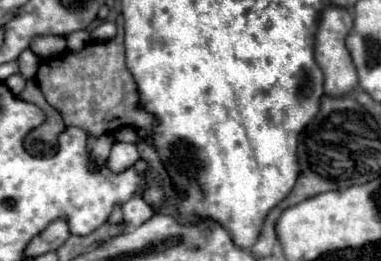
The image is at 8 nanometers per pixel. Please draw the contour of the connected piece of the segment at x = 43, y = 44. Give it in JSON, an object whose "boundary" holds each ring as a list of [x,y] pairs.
{"boundary":[[[41,35],[41,37],[35,37],[29,45],[29,49],[33,53],[39,53],[43,57],[55,57],[55,55],[63,55],[63,51],[67,49],[65,47],[67,41],[61,39],[61,37],[53,37],[53,35]]]}

